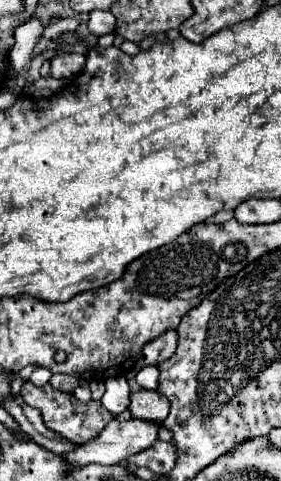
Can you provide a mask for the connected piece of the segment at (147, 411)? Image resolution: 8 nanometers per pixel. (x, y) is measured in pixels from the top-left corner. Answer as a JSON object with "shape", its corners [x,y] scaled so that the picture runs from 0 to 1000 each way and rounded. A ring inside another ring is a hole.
{"shape":[[[502,809],[466,821],[459,854],[466,854],[466,867],[480,871],[580,879],[601,859],[601,830],[580,825],[566,813]]]}

